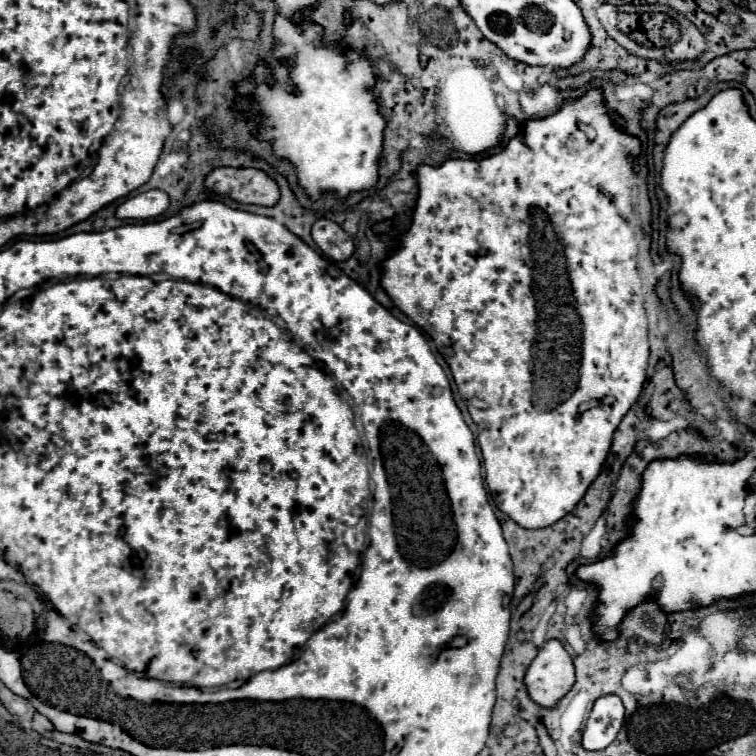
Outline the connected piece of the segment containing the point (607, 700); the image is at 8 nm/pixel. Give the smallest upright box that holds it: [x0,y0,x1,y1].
[583,694,625,750]

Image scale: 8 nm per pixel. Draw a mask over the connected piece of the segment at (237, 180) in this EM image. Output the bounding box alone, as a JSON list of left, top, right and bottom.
[205,168,279,206]

